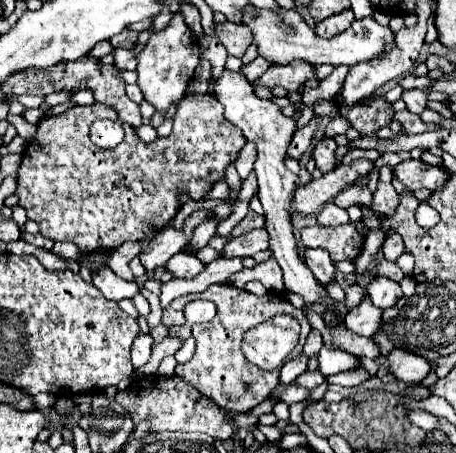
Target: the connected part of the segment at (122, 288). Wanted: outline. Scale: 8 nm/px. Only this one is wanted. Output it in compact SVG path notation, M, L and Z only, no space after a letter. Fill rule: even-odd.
M103 268L97 274L93 274L93 286L99 288L107 300L115 300L115 302L139 294L139 286L135 282L127 282L119 278L111 268Z

